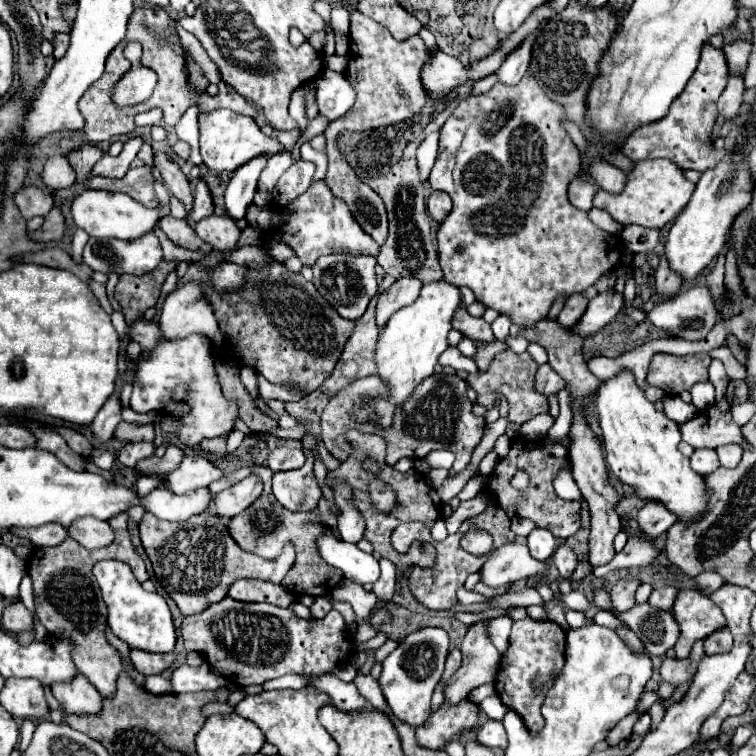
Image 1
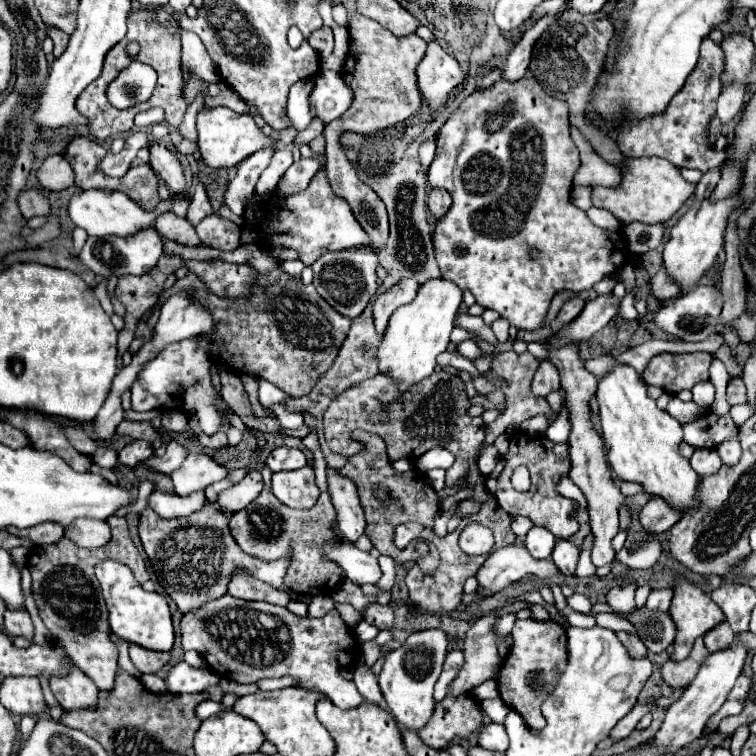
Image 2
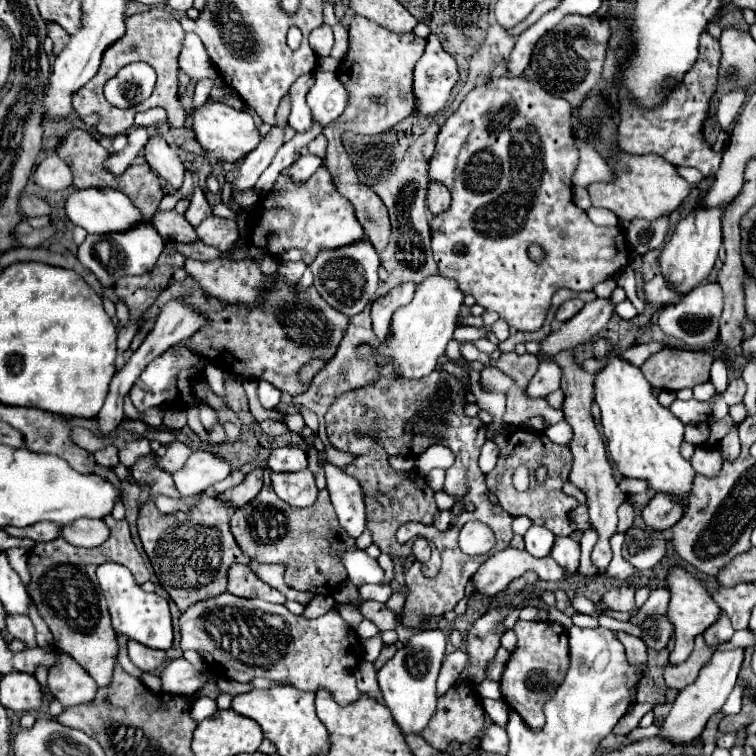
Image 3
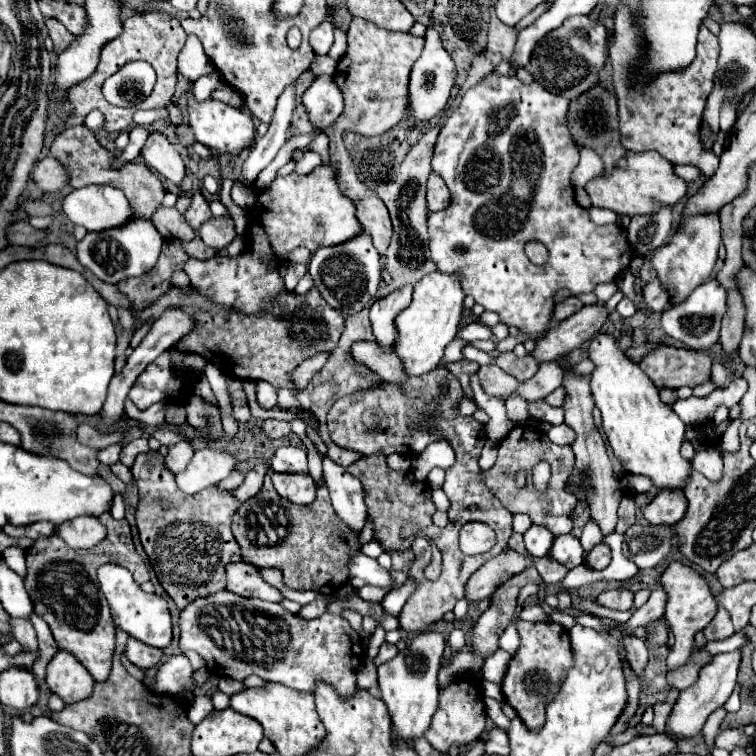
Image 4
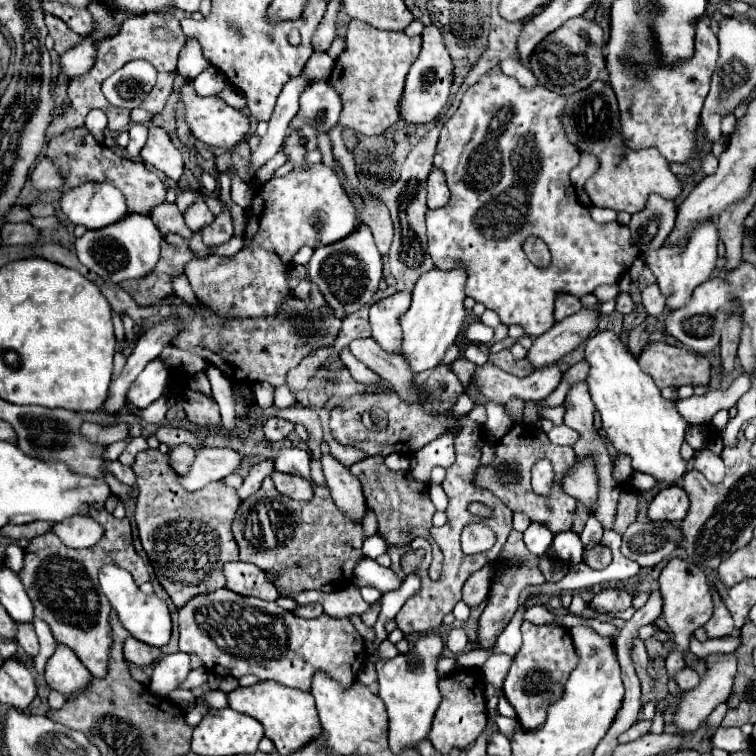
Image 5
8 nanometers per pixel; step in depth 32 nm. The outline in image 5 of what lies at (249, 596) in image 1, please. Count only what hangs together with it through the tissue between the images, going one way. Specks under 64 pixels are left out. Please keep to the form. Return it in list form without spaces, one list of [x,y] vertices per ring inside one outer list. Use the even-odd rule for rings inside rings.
[[[228,562],[224,564],[226,588],[242,594],[242,596],[256,596],[262,600],[276,600],[280,594],[268,576],[254,564],[246,562]]]

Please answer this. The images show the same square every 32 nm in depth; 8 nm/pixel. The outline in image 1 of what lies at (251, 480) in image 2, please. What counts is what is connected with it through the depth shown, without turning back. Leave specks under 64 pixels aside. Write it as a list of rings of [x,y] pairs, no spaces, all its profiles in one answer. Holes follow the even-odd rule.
[[[250,474],[248,478],[234,484],[232,488],[216,494],[216,498],[212,502],[212,512],[218,516],[224,516],[224,518],[232,518],[232,516],[244,512],[244,508],[248,508],[260,496],[260,492],[262,492],[260,476]]]

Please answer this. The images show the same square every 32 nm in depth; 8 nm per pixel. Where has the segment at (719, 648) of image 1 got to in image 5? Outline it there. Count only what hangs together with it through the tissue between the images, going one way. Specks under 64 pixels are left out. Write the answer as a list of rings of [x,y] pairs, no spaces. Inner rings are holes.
[[[710,584],[710,592],[712,592],[712,600],[714,600],[714,612],[712,612],[712,618],[706,622],[704,628],[706,628],[708,638],[724,638],[734,628],[732,614],[728,612],[728,608],[722,602],[722,598],[720,598],[720,594],[718,594],[714,584]]]

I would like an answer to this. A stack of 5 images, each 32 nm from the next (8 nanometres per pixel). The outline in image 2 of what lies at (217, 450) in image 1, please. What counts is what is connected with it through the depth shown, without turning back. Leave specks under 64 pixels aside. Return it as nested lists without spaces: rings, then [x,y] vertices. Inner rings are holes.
[[[216,432],[216,434],[212,434],[212,436],[202,436],[200,434],[200,444],[202,446],[206,446],[206,448],[222,448],[222,446],[226,446],[226,432]]]

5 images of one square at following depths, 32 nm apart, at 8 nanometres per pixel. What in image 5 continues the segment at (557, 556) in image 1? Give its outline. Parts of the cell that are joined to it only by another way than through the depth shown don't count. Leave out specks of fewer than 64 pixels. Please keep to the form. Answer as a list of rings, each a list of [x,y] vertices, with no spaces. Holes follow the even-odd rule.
[[[566,530],[566,532],[558,532],[558,534],[554,534],[552,548],[554,548],[556,556],[558,556],[562,562],[570,564],[570,566],[582,562],[584,546],[582,546],[580,534],[574,532],[574,530]]]

